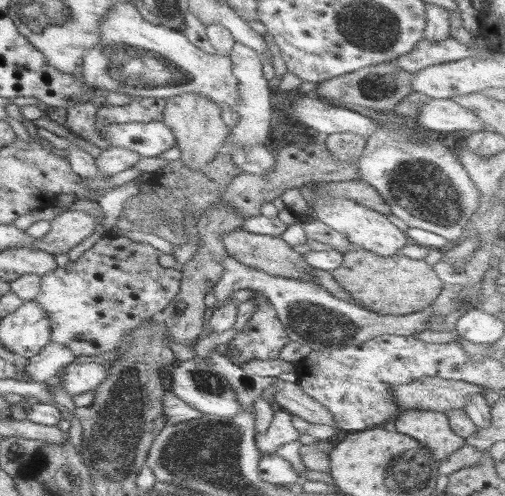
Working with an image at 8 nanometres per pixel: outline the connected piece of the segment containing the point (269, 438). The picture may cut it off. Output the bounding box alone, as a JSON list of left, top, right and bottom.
[255,409,300,455]

